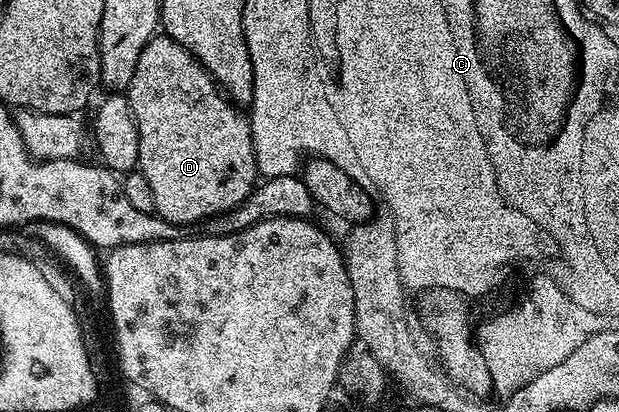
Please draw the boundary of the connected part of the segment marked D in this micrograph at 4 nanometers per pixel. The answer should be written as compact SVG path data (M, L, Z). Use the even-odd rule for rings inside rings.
M163 33L153 35L152 40L142 49L142 57L138 57L138 69L134 69L134 77L130 81L127 89L127 97L130 101L130 109L134 113L134 121L138 125L138 141L140 142L140 162L139 171L144 174L146 181L150 181L150 189L154 189L155 214L162 216L166 221L189 225L188 223L203 224L204 220L212 219L215 215L226 213L234 209L246 197L252 194L252 188L258 182L258 172L256 170L256 158L254 157L254 141L252 140L252 125L247 114L238 109L237 104L231 98L226 97L212 74L198 62L198 60L186 50L178 41L174 41L170 36Z

